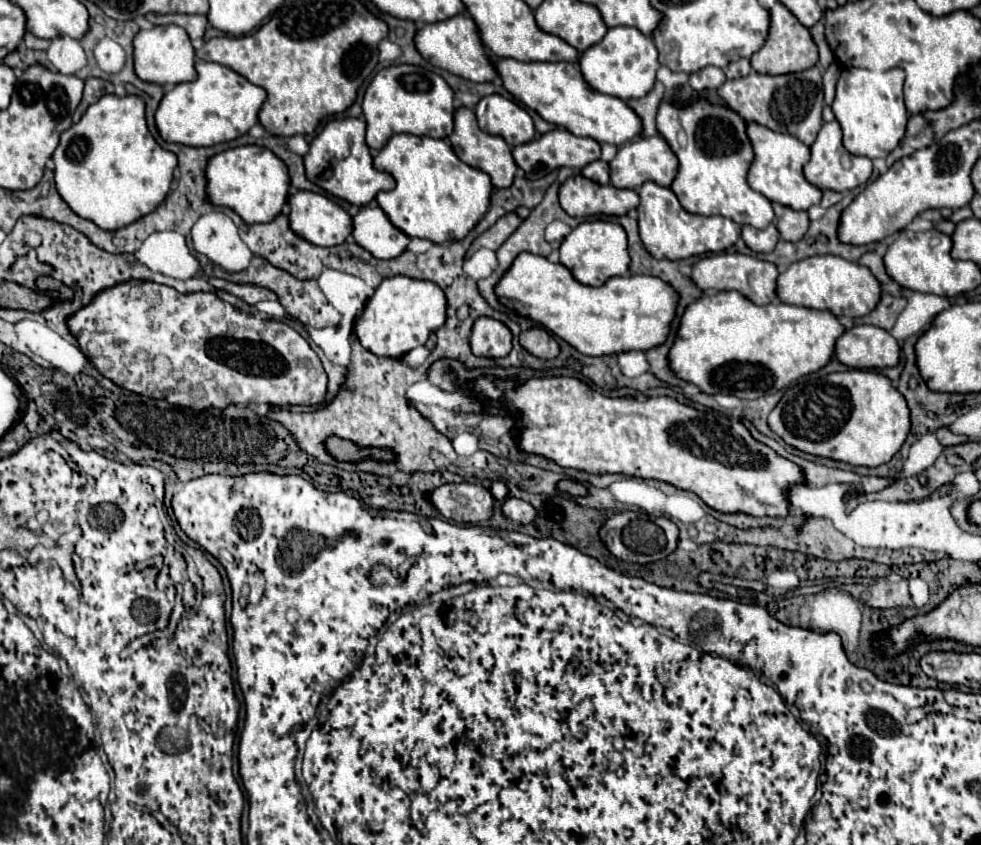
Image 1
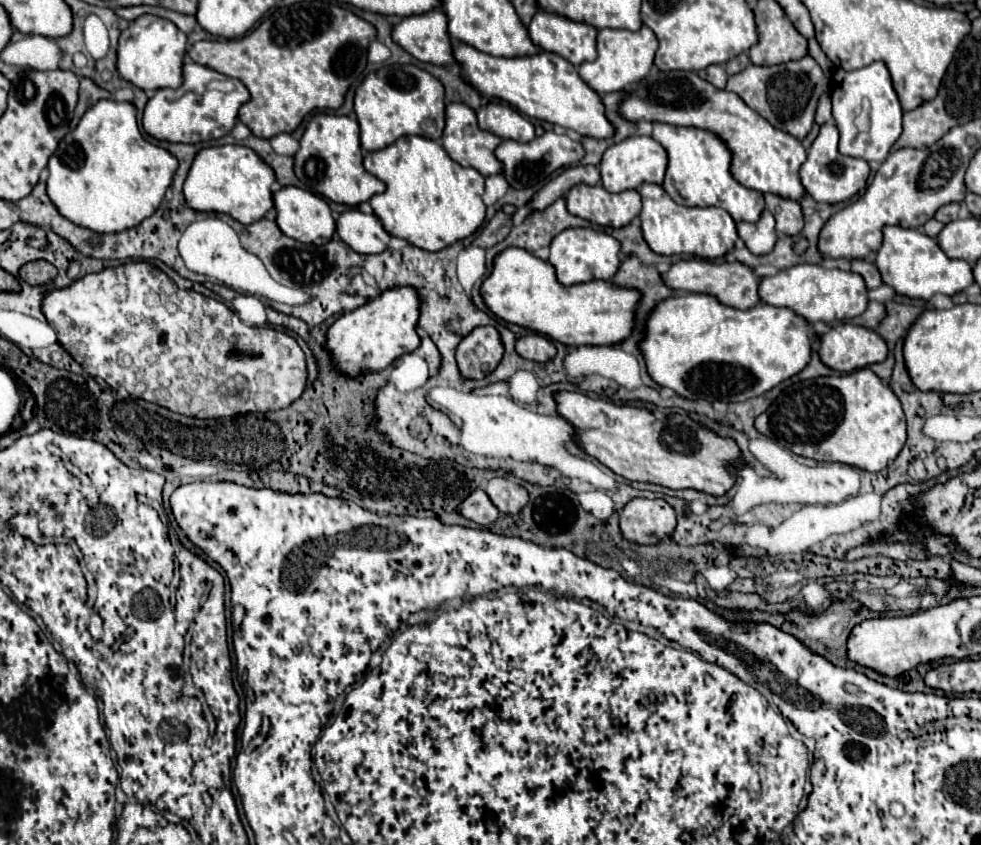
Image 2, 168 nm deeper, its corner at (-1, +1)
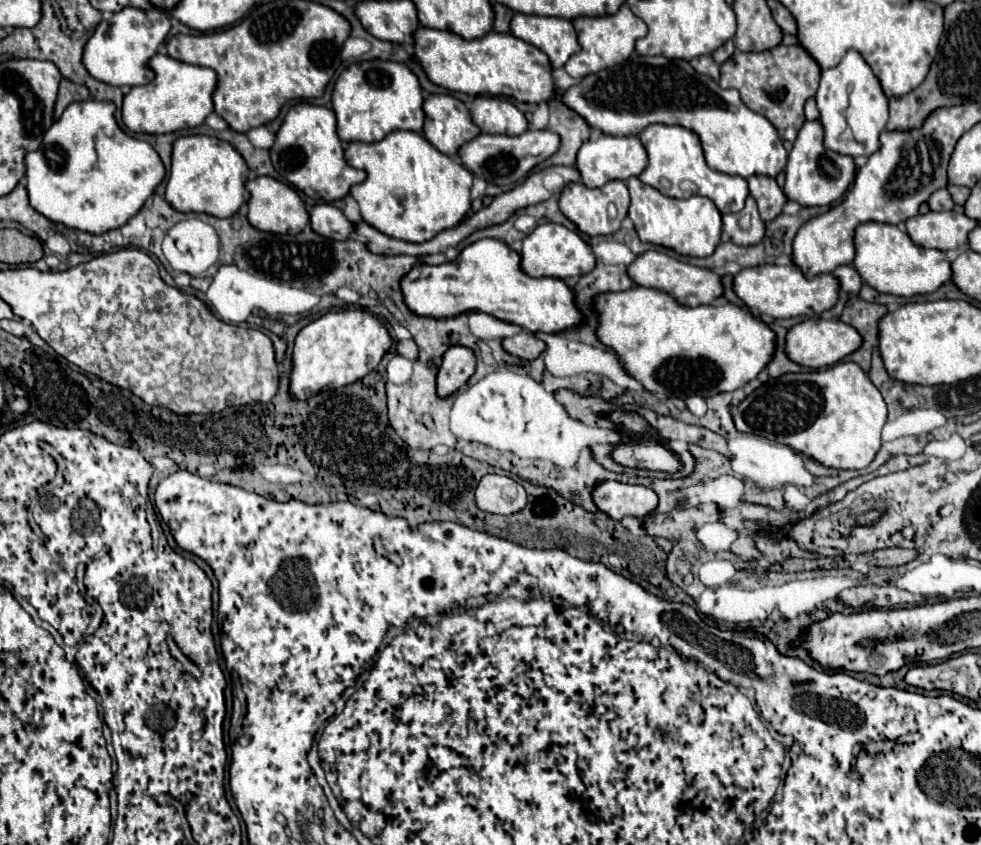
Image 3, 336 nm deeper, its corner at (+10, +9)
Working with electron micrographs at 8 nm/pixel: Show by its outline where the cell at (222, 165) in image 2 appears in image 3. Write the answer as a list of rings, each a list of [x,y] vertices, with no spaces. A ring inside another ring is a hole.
[[[188,135],[174,141],[172,169],[166,185],[166,201],[182,213],[208,213],[218,219],[232,217],[248,201],[244,187],[248,167],[230,143],[208,135]]]

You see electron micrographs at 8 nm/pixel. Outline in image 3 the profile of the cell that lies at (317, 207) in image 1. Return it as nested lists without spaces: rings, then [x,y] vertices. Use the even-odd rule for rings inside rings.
[[[252,177],[246,181],[246,189],[250,193],[246,219],[254,229],[266,231],[266,233],[296,235],[308,225],[308,211],[304,209],[302,199],[298,197],[298,193],[290,185],[276,181],[272,177]]]

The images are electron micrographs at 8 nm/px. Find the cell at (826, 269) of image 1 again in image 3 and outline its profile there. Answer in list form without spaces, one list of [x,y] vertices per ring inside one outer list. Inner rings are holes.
[[[758,265],[740,269],[732,281],[734,293],[744,301],[746,307],[774,317],[774,319],[790,319],[790,317],[816,317],[822,311],[830,309],[838,299],[838,283],[828,275],[816,275],[814,279],[806,279],[796,265]]]

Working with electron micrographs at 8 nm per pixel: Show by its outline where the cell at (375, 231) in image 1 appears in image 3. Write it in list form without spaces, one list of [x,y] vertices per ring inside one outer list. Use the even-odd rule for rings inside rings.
[[[328,203],[314,205],[310,215],[310,227],[314,233],[330,239],[348,239],[352,235],[352,221],[344,217],[340,209]]]

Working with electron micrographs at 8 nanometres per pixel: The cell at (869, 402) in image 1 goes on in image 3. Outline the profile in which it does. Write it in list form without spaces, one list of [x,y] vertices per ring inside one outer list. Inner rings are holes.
[[[842,361],[820,371],[786,373],[752,391],[734,411],[734,425],[742,433],[754,433],[784,443],[828,469],[864,469],[880,449],[880,431],[886,423],[886,403],[868,375],[856,363]]]

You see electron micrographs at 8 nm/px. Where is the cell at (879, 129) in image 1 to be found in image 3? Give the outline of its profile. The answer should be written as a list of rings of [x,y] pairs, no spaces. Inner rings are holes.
[[[848,51],[836,67],[821,72],[816,105],[818,105],[819,120],[824,129],[824,145],[828,149],[850,157],[858,157],[858,155],[868,157],[880,149],[878,135],[884,131],[888,121],[888,99],[882,93],[880,81],[876,79],[876,75],[872,75],[872,69],[868,67],[868,63],[864,63],[858,51]],[[848,126],[852,130],[852,140],[841,138],[840,135]]]

